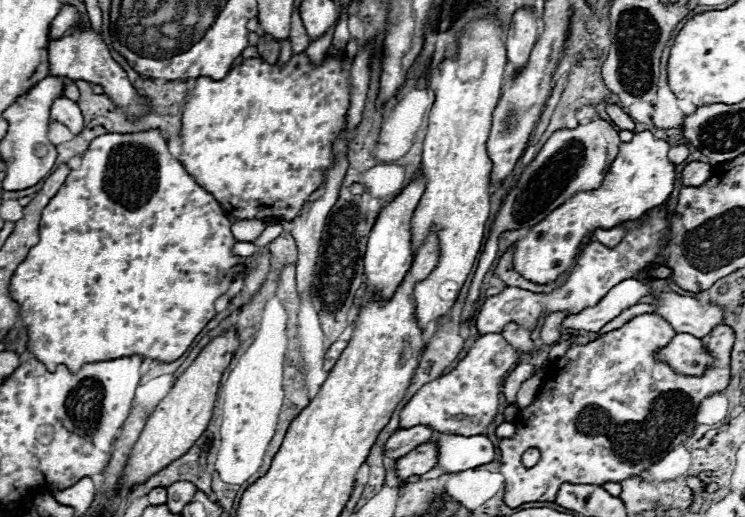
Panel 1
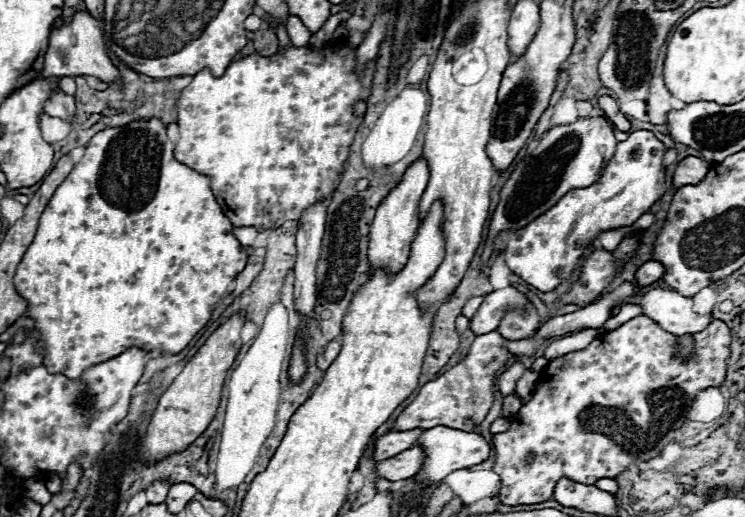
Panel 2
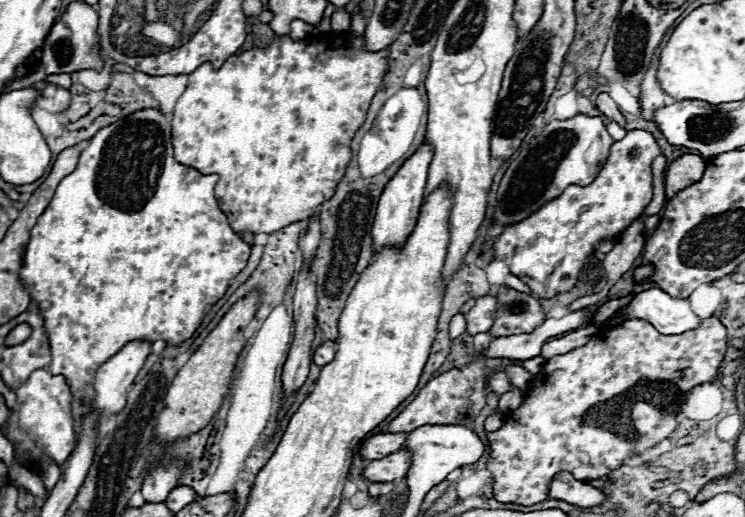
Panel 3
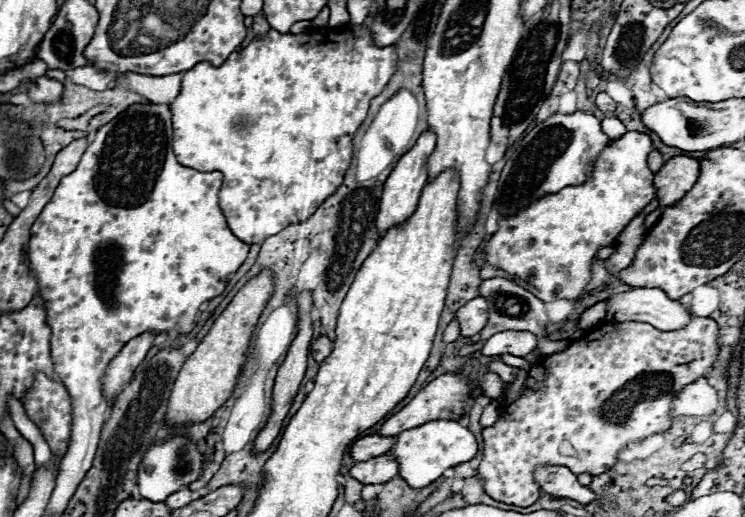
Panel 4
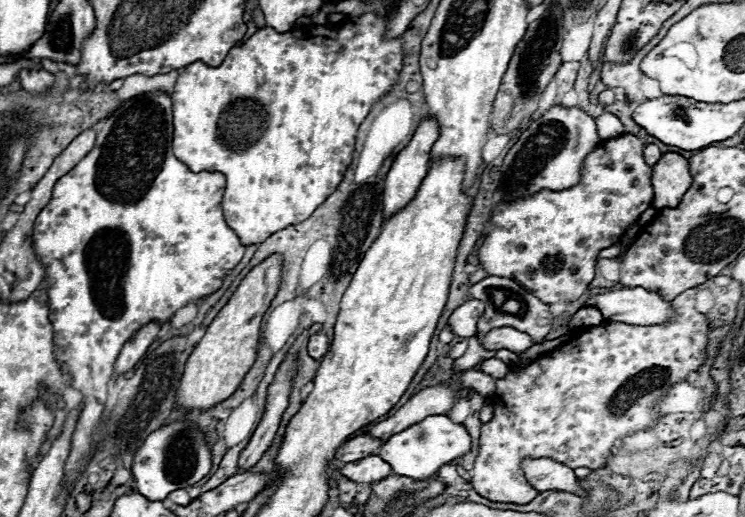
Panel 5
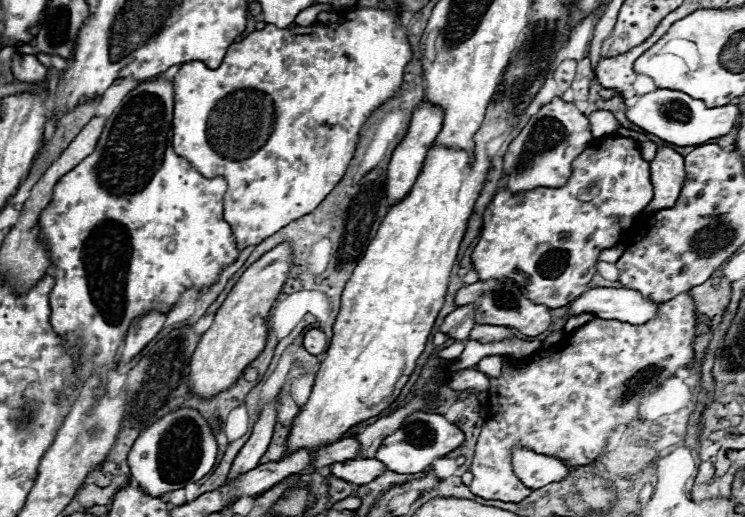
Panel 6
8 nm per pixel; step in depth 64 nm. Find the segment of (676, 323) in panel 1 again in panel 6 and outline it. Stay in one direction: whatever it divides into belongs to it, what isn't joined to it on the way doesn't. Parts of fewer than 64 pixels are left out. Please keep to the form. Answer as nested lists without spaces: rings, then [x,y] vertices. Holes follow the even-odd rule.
[[[596,286],[588,288],[574,302],[570,302],[566,310],[566,318],[592,312],[598,318],[614,318],[630,324],[644,324],[654,318],[658,302],[646,300],[638,292],[630,288],[606,288]]]

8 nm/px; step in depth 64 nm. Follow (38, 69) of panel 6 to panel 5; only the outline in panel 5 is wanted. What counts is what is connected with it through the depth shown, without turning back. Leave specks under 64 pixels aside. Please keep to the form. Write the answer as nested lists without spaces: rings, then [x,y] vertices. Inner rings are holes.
[[[44,68],[40,70],[22,70],[18,74],[18,80],[22,84],[22,88],[26,88],[30,94],[40,94],[40,92],[48,92],[54,84],[54,74],[46,72]]]

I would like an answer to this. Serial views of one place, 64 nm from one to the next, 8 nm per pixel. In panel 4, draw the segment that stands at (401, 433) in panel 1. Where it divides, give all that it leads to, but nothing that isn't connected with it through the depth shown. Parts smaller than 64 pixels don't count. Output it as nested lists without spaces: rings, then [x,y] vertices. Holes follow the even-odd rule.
[[[370,434],[370,436],[362,436],[358,440],[354,440],[350,444],[348,456],[356,462],[360,460],[368,460],[374,456],[382,456],[390,450],[390,444],[394,444],[394,436],[378,436],[378,434]]]

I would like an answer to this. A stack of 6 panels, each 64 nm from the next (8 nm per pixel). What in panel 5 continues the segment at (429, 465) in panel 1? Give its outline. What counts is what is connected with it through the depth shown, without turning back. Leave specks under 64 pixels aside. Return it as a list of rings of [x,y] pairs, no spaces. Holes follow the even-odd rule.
[[[368,456],[356,462],[344,464],[338,472],[356,484],[372,484],[392,474],[392,468],[380,456]]]

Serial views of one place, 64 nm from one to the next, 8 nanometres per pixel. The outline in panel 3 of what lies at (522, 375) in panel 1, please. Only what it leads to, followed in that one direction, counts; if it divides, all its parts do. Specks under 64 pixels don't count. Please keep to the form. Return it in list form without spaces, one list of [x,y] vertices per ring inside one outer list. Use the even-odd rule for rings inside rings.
[[[496,372],[496,374],[492,374],[492,376],[488,378],[488,390],[494,392],[494,394],[504,394],[504,392],[508,392],[510,388],[512,388],[512,384],[508,382],[508,378],[506,378],[504,372]]]

